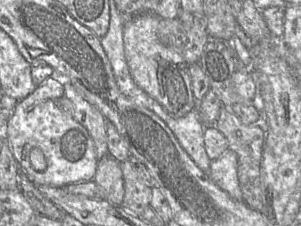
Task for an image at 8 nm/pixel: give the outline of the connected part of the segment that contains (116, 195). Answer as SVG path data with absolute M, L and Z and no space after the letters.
M110 156L98 160L93 181L99 187L104 200L116 206L121 205L125 191L119 162Z

